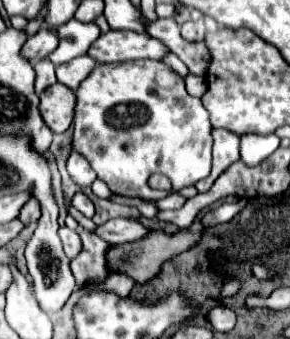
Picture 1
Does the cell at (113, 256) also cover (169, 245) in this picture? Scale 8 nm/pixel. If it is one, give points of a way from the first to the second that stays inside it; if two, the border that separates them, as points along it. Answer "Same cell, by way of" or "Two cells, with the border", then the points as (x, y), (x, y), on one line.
Same cell, by way of (141, 260)

